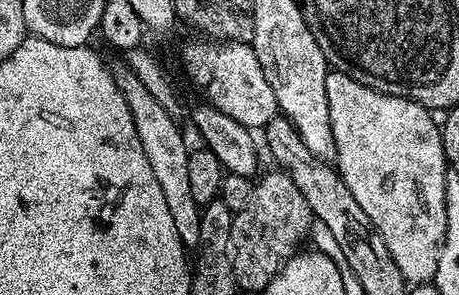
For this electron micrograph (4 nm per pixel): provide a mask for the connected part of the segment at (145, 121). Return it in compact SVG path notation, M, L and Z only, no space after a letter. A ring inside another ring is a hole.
M122 69L115 72L115 79L123 97L130 107L131 118L134 119L135 131L138 132L139 142L142 149L146 152L146 159L150 162L154 179L158 182L158 187L165 196L166 207L169 208L170 215L173 216L174 227L177 228L179 238L187 250L194 251L200 243L198 239L201 231L200 210L191 194L189 152L190 147L178 129L179 124L169 117L162 105L156 101L154 96L148 93L142 81L129 70Z

